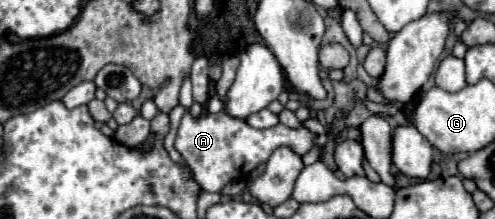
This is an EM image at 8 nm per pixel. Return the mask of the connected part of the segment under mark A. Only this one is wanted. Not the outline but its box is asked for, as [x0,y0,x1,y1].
[176,112,316,192]

